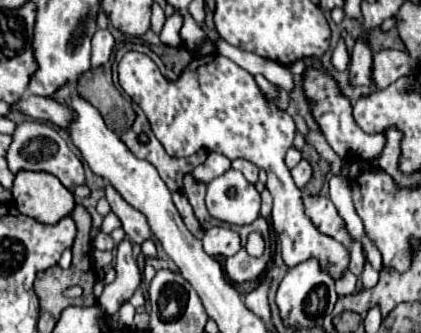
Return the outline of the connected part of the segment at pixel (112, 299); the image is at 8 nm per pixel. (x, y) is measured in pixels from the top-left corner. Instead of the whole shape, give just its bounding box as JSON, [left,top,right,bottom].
[98,238,140,316]

